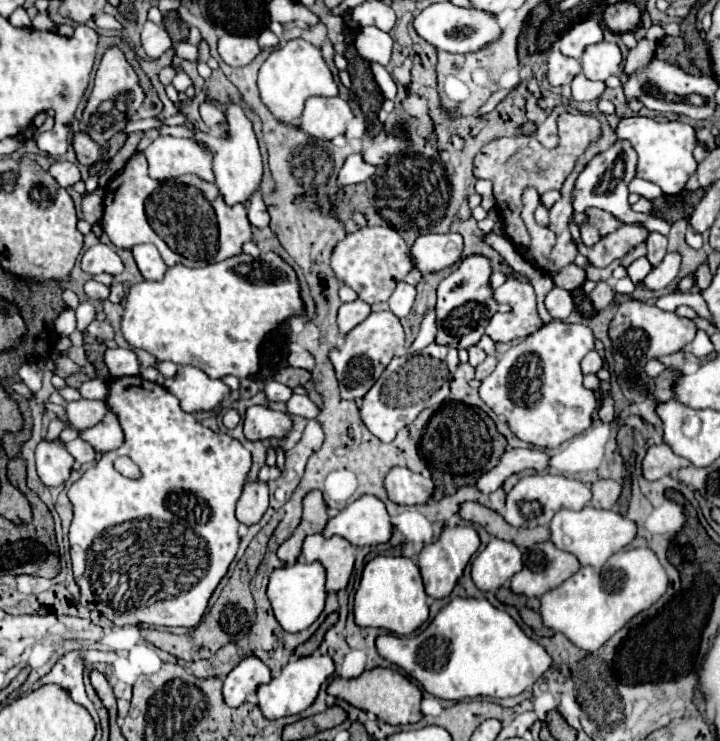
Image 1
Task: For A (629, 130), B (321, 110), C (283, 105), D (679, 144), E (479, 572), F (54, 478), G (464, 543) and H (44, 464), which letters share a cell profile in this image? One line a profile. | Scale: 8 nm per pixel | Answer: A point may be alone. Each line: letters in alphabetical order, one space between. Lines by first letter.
A D
B
C
E
F H
G

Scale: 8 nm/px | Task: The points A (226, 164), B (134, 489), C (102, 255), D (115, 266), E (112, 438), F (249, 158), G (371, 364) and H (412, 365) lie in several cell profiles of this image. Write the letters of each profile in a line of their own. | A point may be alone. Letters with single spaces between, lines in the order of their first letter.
A F
B
C D
E
G
H

